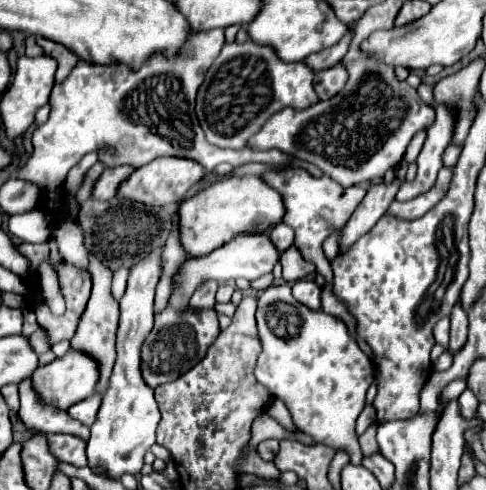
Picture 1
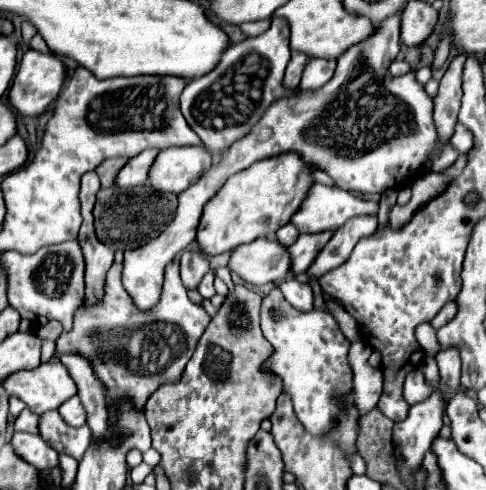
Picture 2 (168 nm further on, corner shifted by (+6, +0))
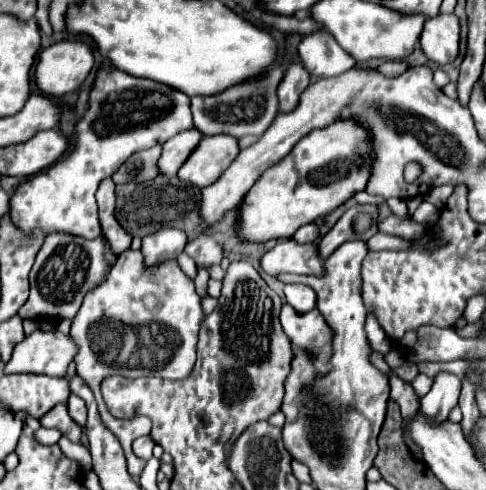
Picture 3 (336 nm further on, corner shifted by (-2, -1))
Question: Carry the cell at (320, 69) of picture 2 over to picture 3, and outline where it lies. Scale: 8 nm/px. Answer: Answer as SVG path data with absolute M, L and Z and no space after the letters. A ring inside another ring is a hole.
M312 32L304 36L298 44L298 54L306 66L306 70L316 78L332 78L344 74L348 68L356 64L352 56L348 56L328 32Z

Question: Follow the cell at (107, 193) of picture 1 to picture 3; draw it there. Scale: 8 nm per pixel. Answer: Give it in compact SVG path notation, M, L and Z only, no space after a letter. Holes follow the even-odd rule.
M188 130L188 132L180 132L174 138L170 138L168 142L162 144L162 156L158 158L158 174L160 176L176 176L180 164L190 156L192 148L200 142L202 132Z

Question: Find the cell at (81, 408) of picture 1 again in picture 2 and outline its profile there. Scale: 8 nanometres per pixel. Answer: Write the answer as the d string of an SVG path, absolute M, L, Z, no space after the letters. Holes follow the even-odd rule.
M76 395L70 397L68 401L64 401L64 405L58 411L60 411L62 419L72 427L80 427L86 423L86 411L84 411L84 407L80 407L80 399Z

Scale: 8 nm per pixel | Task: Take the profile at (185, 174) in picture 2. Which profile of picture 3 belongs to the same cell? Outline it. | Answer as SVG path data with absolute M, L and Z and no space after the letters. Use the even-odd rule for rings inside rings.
M204 136L180 166L178 178L198 188L212 184L238 154L238 140L232 136Z

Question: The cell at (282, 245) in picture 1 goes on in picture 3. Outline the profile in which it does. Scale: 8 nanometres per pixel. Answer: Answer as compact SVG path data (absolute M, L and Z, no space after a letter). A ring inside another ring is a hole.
M304 224L304 226L300 226L298 230L296 230L296 234L292 236L296 242L300 242L300 244L304 244L304 242L314 242L316 238L318 238L318 228L316 228L316 224Z

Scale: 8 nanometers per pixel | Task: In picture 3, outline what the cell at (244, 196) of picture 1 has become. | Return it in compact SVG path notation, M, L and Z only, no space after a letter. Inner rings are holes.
M334 122L324 130L314 130L304 136L288 156L280 162L270 166L254 186L244 194L238 206L238 220L236 220L236 236L242 242L268 242L272 238L290 238L296 228L302 224L314 222L318 216L328 214L330 210L338 208L346 202L352 194L364 190L364 184L370 176L370 156L368 156L368 132L360 128L356 122Z

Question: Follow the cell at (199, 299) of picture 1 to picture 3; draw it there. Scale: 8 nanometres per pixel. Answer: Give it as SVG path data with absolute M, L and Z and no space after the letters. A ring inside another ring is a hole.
M200 234L192 242L188 242L184 252L196 262L198 268L216 266L222 260L222 248L216 244L216 240L210 234Z

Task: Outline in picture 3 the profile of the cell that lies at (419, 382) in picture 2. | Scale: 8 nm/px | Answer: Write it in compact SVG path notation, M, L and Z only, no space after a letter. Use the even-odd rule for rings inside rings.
M418 374L416 378L414 378L414 382L412 382L412 386L414 386L414 390L416 390L416 394L420 394L420 396L424 396L428 390L430 390L432 383L434 380L426 376L426 374Z

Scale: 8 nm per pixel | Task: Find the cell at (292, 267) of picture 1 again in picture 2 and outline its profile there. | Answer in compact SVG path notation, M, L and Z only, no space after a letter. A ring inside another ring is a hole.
M324 231L320 235L300 235L298 241L288 247L290 255L292 255L292 273L306 273L306 269L312 265L312 261L316 259L316 255L320 253L320 249L330 241L334 231Z

